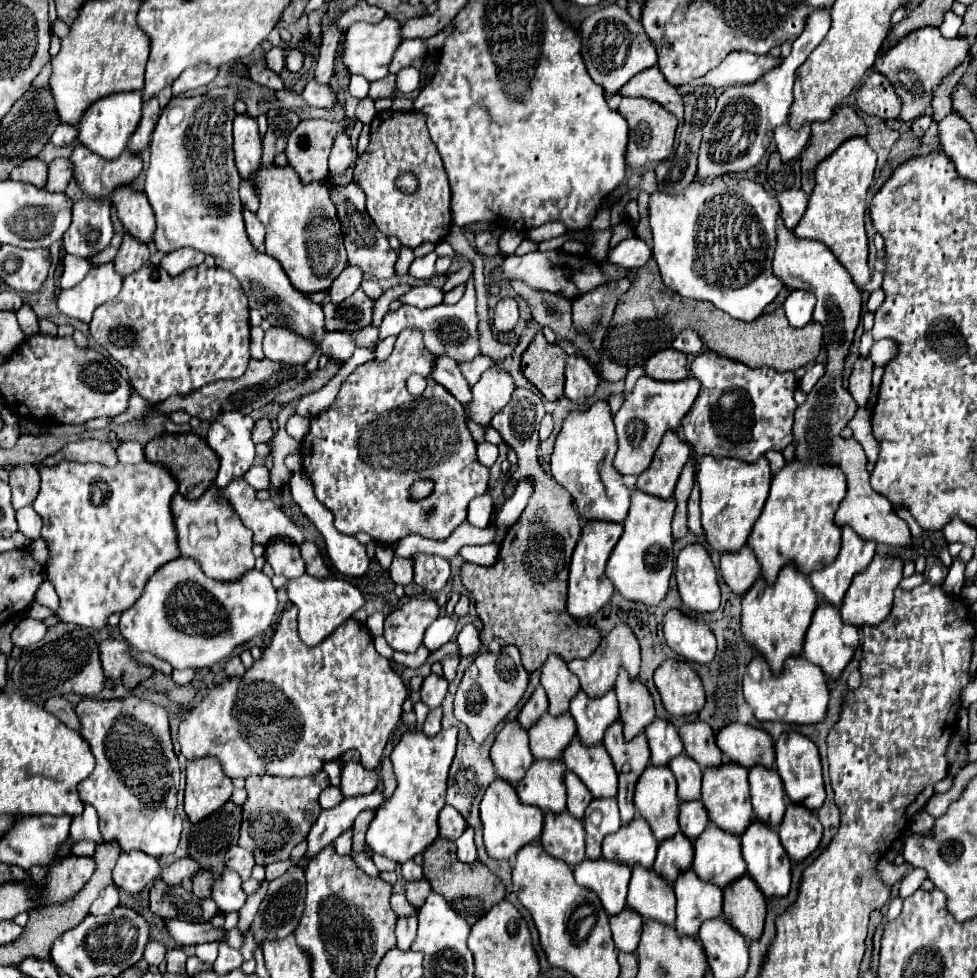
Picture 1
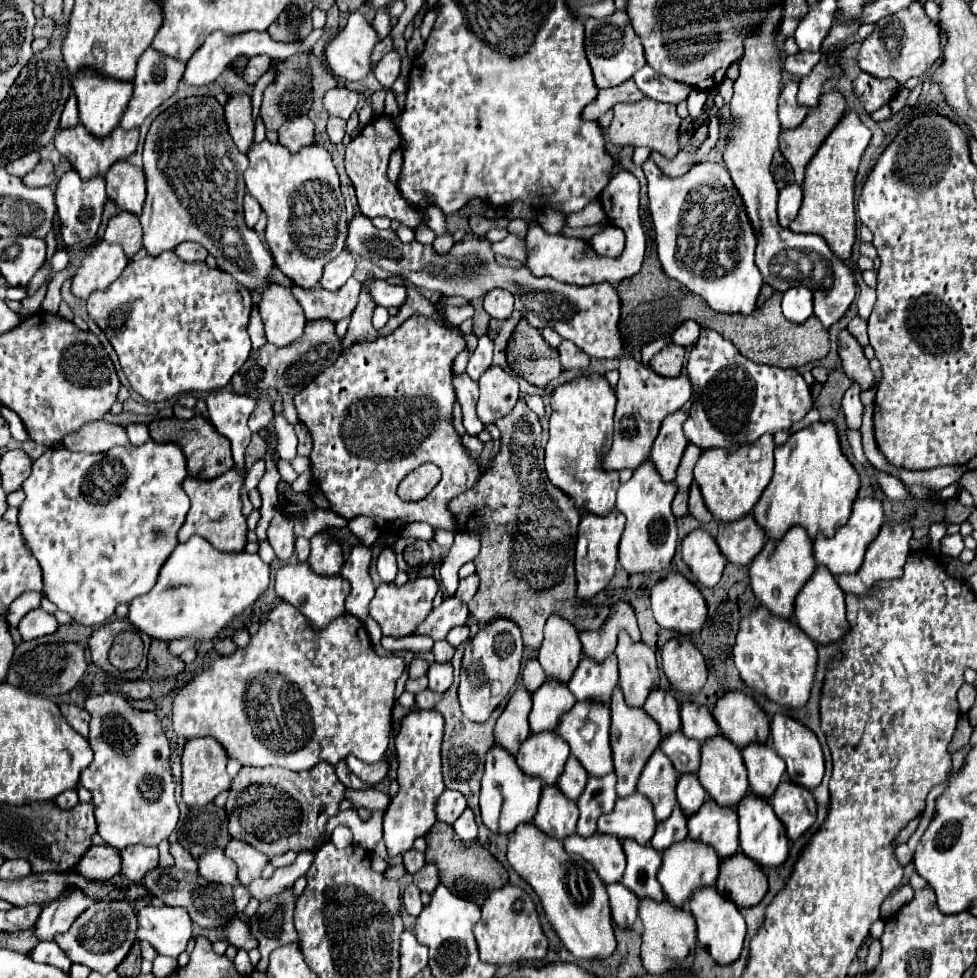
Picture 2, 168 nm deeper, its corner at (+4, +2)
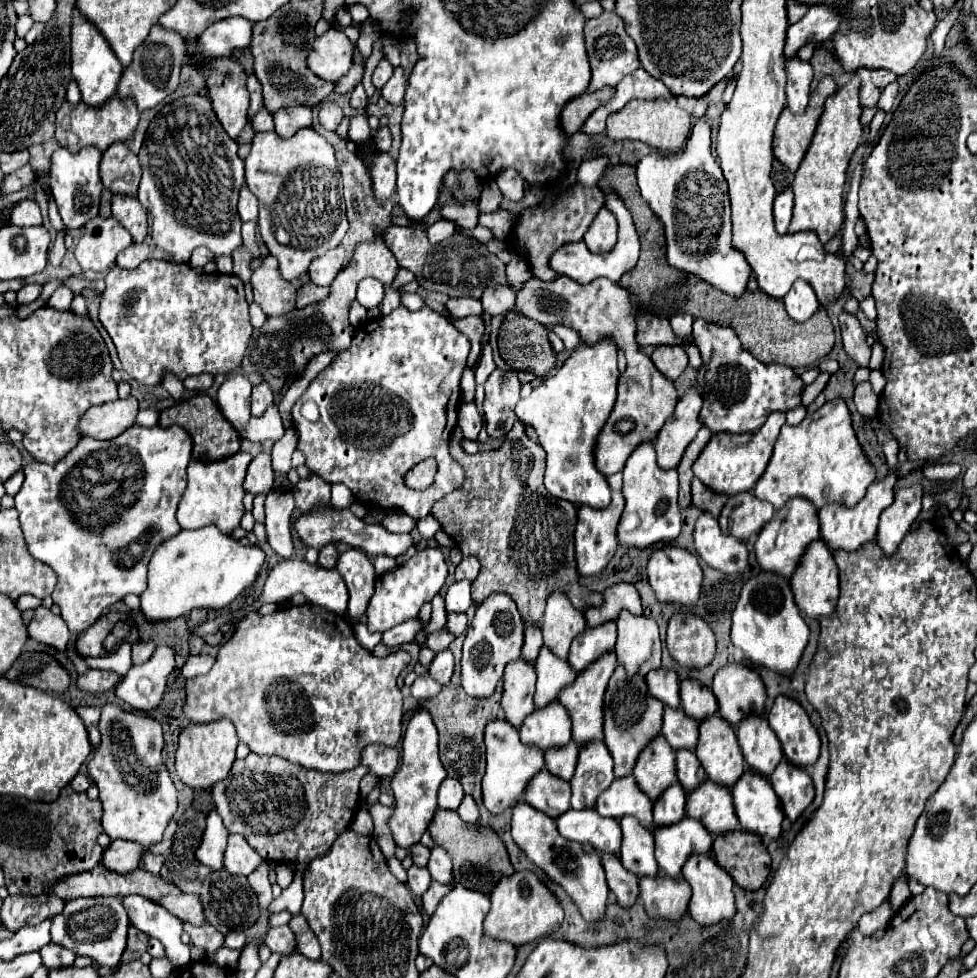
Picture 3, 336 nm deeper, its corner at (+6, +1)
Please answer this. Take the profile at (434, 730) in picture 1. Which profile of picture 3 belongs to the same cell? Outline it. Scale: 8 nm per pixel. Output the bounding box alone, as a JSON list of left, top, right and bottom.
[411,675,441,701]

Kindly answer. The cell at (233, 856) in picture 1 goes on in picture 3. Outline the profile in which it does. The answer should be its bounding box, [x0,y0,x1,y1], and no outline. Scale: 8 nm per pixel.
[225,835,263,877]

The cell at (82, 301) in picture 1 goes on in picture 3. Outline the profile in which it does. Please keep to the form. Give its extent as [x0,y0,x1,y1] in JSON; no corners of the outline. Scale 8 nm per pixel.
[75,217,133,271]

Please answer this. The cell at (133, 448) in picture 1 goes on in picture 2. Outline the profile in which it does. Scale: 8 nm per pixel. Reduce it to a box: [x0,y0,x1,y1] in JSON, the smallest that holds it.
[127,424,149,444]

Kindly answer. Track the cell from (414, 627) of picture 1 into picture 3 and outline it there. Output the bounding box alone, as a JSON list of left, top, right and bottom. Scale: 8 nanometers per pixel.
[365,549,447,633]

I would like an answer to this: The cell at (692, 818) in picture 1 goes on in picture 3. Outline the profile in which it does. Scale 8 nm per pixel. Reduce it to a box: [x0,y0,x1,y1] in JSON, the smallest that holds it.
[677,751,705,793]

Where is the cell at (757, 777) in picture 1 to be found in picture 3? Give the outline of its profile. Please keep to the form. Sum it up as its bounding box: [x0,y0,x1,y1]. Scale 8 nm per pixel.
[735,717,783,777]

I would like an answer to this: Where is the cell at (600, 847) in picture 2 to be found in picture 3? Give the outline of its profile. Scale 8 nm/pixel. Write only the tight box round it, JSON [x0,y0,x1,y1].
[557,809,621,855]

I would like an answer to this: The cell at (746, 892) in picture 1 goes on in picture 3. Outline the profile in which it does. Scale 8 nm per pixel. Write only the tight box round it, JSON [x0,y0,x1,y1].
[713,829,771,891]

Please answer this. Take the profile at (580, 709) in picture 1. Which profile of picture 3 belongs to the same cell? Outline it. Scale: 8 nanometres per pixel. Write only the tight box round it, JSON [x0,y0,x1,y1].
[569,623,617,675]

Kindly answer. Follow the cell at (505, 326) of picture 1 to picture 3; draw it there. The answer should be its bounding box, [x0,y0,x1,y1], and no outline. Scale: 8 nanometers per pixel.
[481,287,515,315]

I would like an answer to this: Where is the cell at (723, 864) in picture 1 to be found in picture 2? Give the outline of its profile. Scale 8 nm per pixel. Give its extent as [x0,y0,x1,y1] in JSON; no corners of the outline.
[687,798,739,858]

